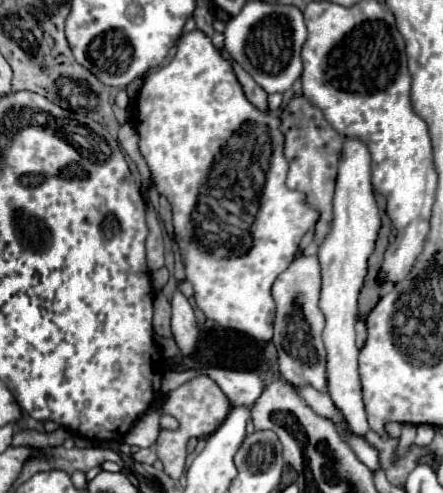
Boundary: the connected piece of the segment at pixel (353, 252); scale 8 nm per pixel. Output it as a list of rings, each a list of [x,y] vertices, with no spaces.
[[[344,138],[344,148],[340,154],[336,192],[334,192],[334,220],[332,230],[324,238],[318,248],[318,262],[322,268],[322,292],[320,292],[320,310],[326,318],[324,326],[324,346],[328,352],[328,394],[344,414],[344,422],[348,422],[348,430],[352,434],[366,436],[370,430],[364,402],[362,402],[362,386],[358,374],[358,346],[354,342],[356,332],[354,324],[358,320],[358,292],[362,288],[366,276],[366,260],[374,250],[376,234],[380,228],[380,210],[376,206],[370,182],[370,150],[360,138]]]

